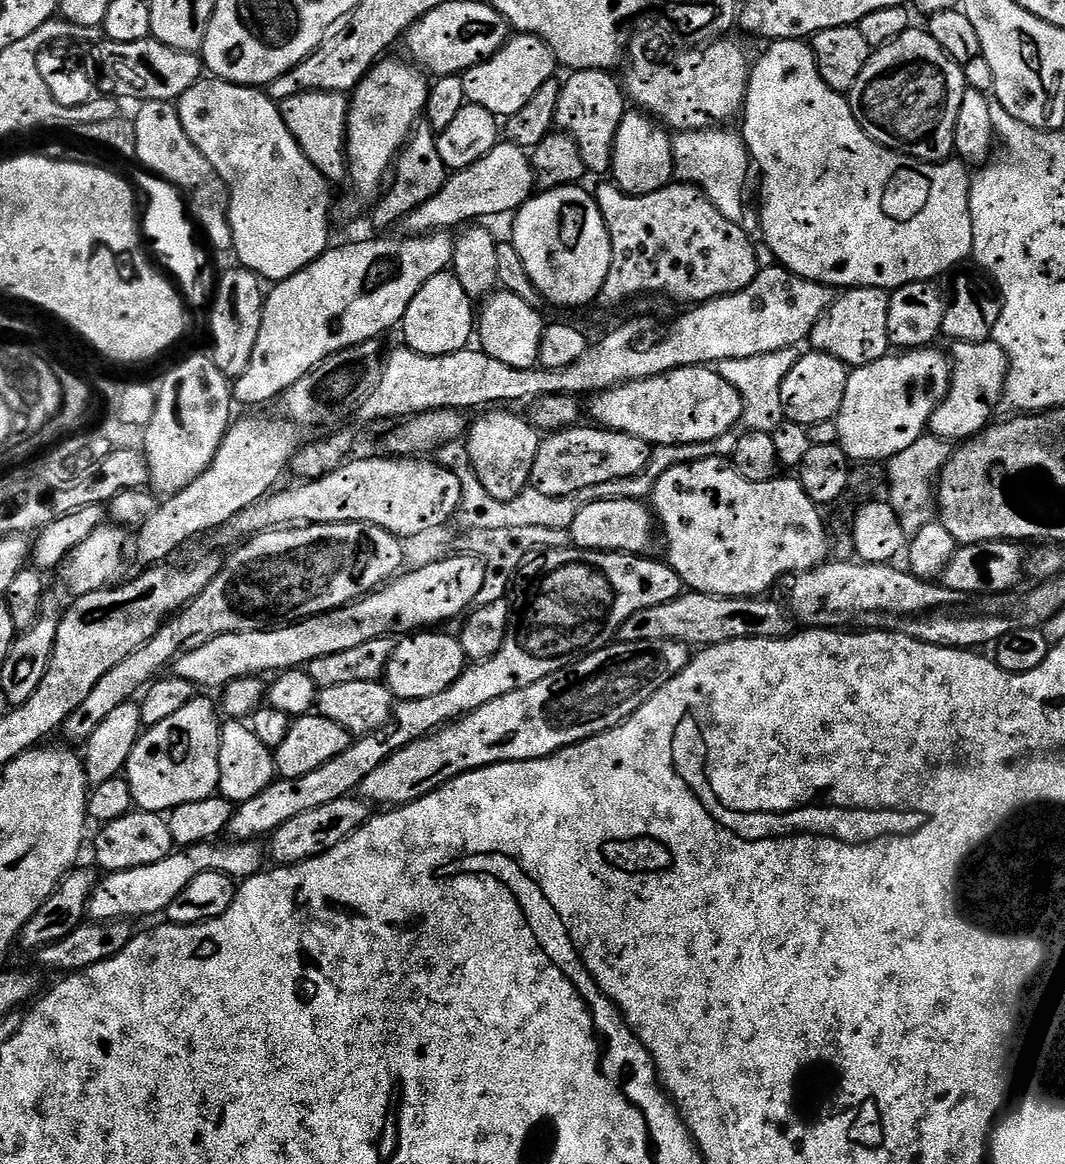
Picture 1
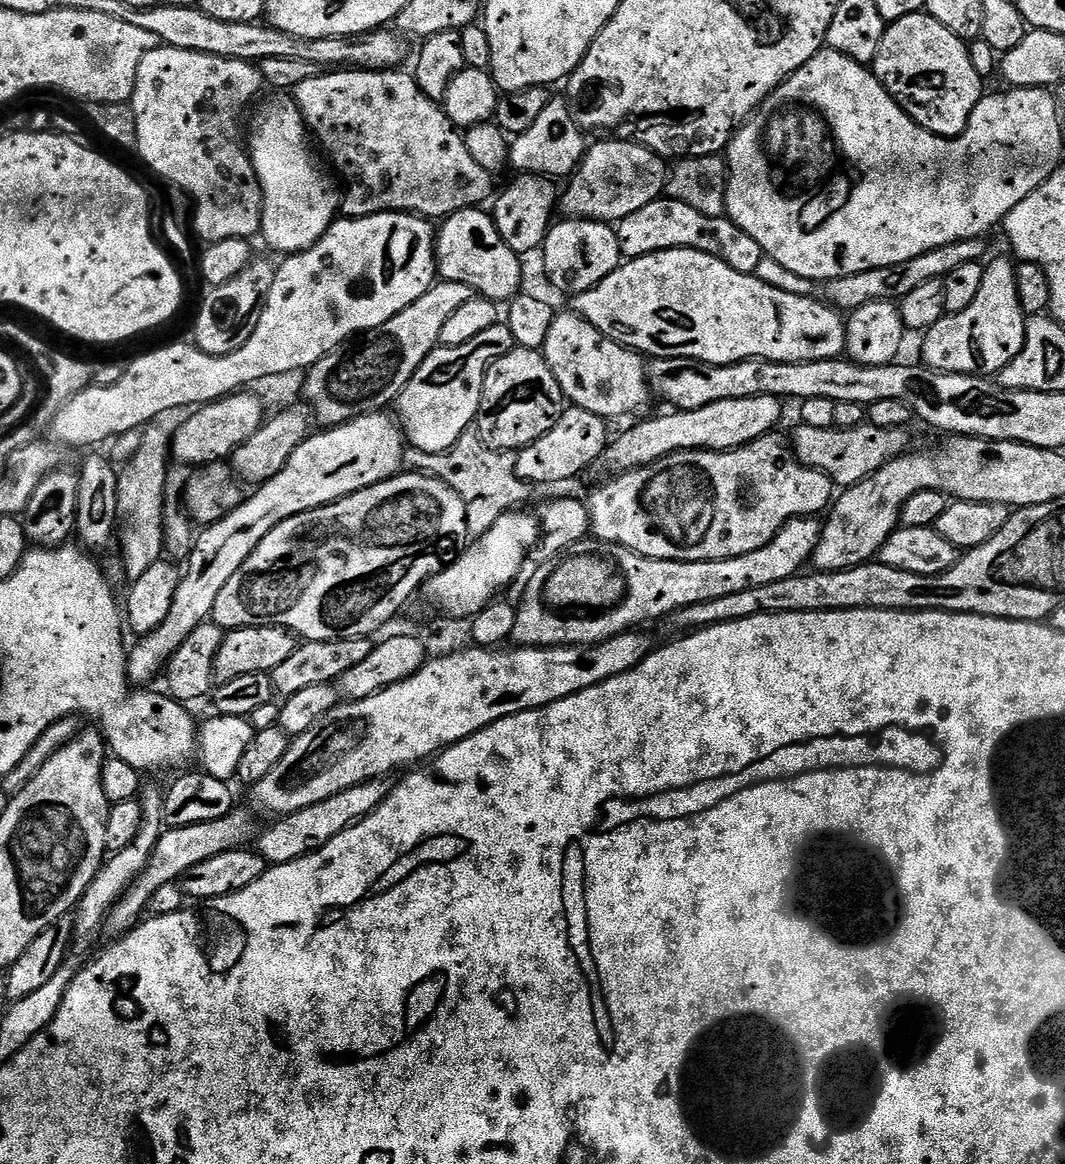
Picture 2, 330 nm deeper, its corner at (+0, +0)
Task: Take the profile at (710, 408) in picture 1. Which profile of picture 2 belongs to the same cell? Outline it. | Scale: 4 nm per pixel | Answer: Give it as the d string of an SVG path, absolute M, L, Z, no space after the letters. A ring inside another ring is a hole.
M571 310L553 315L552 325L542 349L544 361L550 366L565 401L571 407L590 410L606 422L619 416L632 416L650 401L648 374L641 353L624 348L606 338Z

